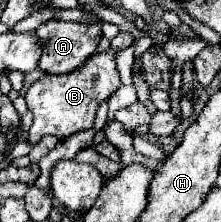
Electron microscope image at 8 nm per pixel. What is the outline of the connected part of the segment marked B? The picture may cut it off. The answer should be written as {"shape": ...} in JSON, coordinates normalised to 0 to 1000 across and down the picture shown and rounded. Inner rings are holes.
{"shape":[[[493,216],[484,234],[430,234],[385,297],[303,324],[294,342],[204,333],[122,405],[113,450],[131,505],[149,514],[149,568],[122,595],[131,649],[167,649],[186,613],[240,604],[258,622],[303,622],[357,586],[394,586],[421,568],[439,477],[484,450],[538,396],[538,333],[520,297],[520,225]]]}

